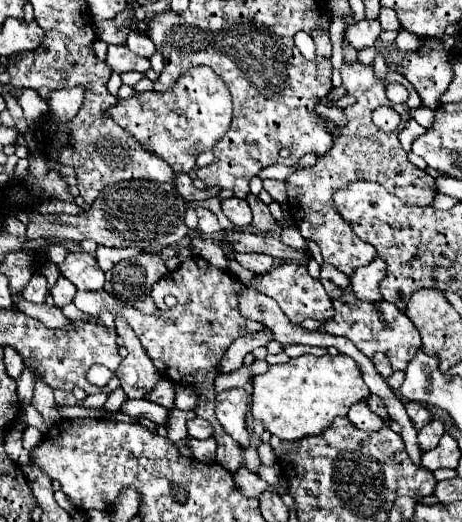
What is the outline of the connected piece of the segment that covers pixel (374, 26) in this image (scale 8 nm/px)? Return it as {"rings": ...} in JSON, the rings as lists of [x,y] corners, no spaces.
{"rings":[[[360,19],[360,21],[354,21],[352,25],[346,27],[344,31],[344,39],[356,49],[356,51],[362,51],[366,47],[374,47],[376,41],[378,41],[378,35],[380,35],[380,21],[374,19]]]}

